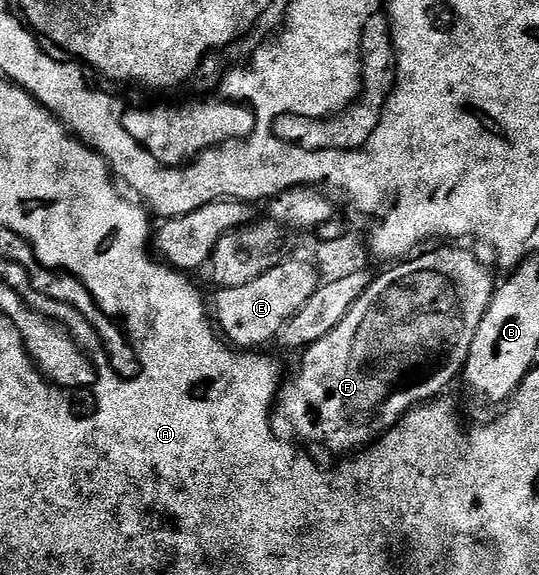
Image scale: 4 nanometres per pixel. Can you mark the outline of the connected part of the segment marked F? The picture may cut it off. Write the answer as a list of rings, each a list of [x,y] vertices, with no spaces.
[[[439,248],[436,252],[427,252],[424,256],[418,256],[404,259],[402,262],[388,267],[391,268],[388,272],[383,272],[380,276],[376,275],[368,284],[365,294],[361,294],[361,298],[357,298],[357,302],[349,310],[349,314],[345,314],[345,318],[341,318],[341,322],[337,322],[337,326],[333,326],[333,330],[329,330],[329,334],[325,334],[325,338],[307,345],[302,353],[303,361],[300,362],[295,377],[291,381],[288,379],[280,387],[277,397],[278,415],[279,412],[283,415],[284,422],[301,439],[308,440],[311,444],[320,444],[321,447],[328,448],[331,452],[343,452],[339,454],[351,454],[356,450],[362,450],[374,444],[384,432],[398,424],[400,418],[410,412],[412,408],[418,408],[419,405],[440,397],[446,393],[443,391],[454,380],[458,381],[462,377],[463,367],[469,358],[469,346],[473,346],[477,326],[481,326],[481,318],[485,318],[485,310],[489,310],[489,302],[495,293],[497,280],[491,277],[490,270],[467,248]]]

